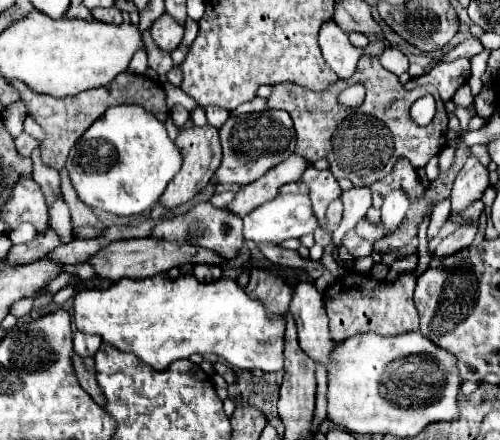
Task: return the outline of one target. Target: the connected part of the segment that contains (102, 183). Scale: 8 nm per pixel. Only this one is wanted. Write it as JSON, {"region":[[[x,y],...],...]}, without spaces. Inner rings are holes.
{"region":[[[111,106],[75,142],[65,170],[81,202],[117,216],[149,212],[169,180],[181,168],[181,154],[167,136],[163,122],[141,106]],[[111,148],[111,156],[109,156]]]}

